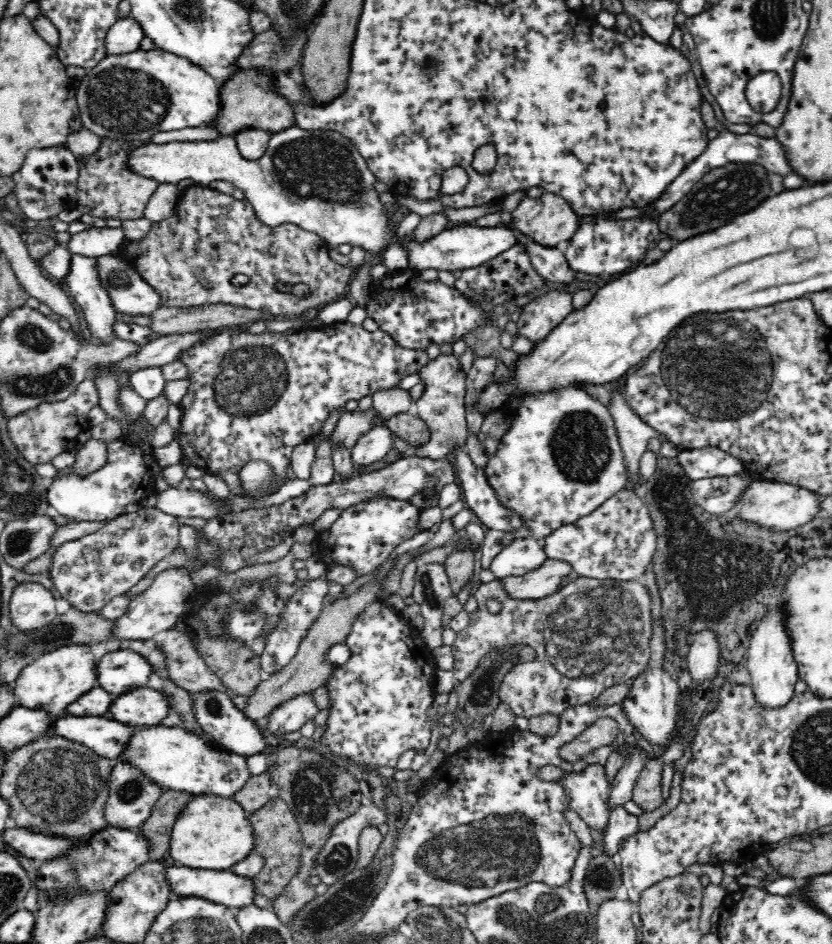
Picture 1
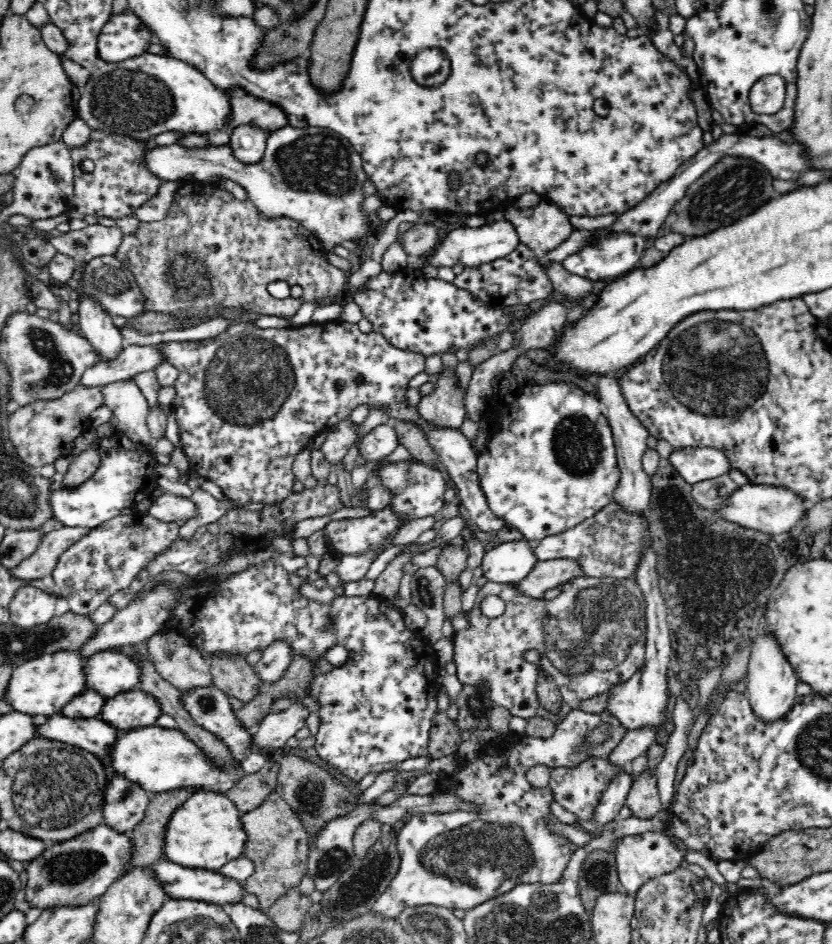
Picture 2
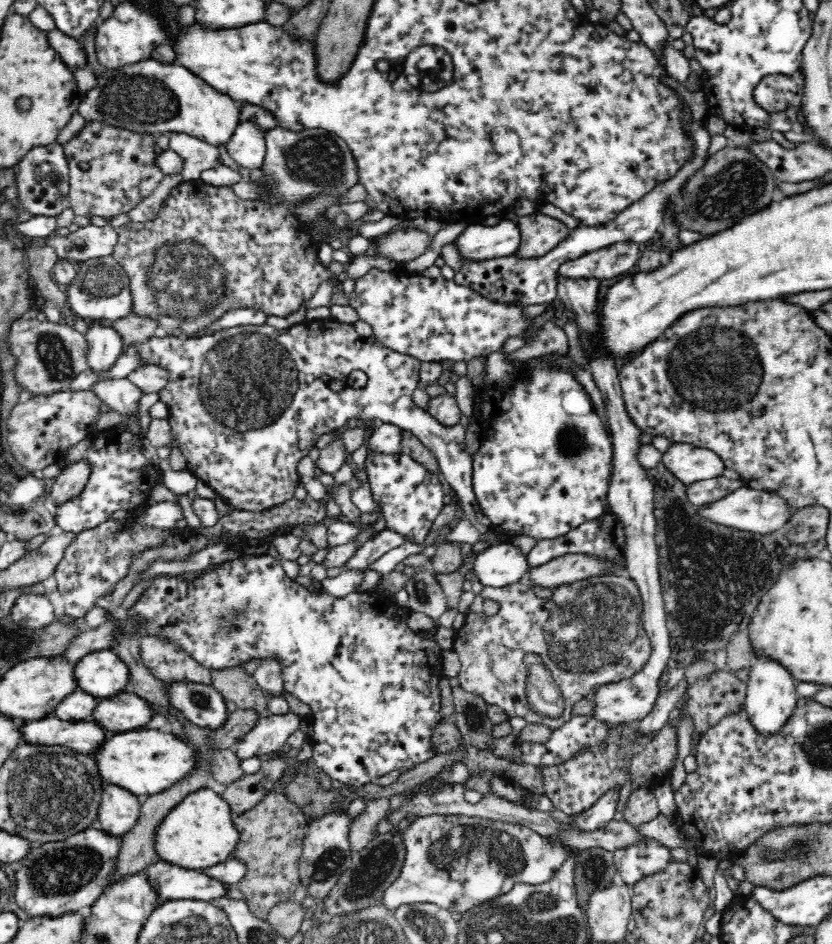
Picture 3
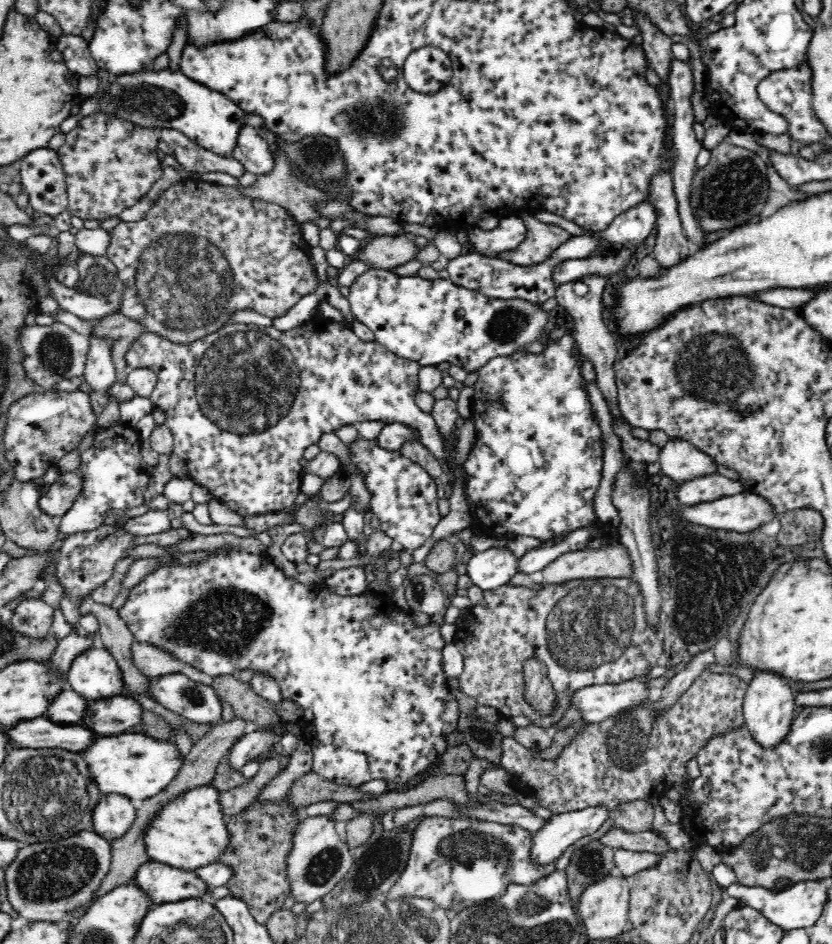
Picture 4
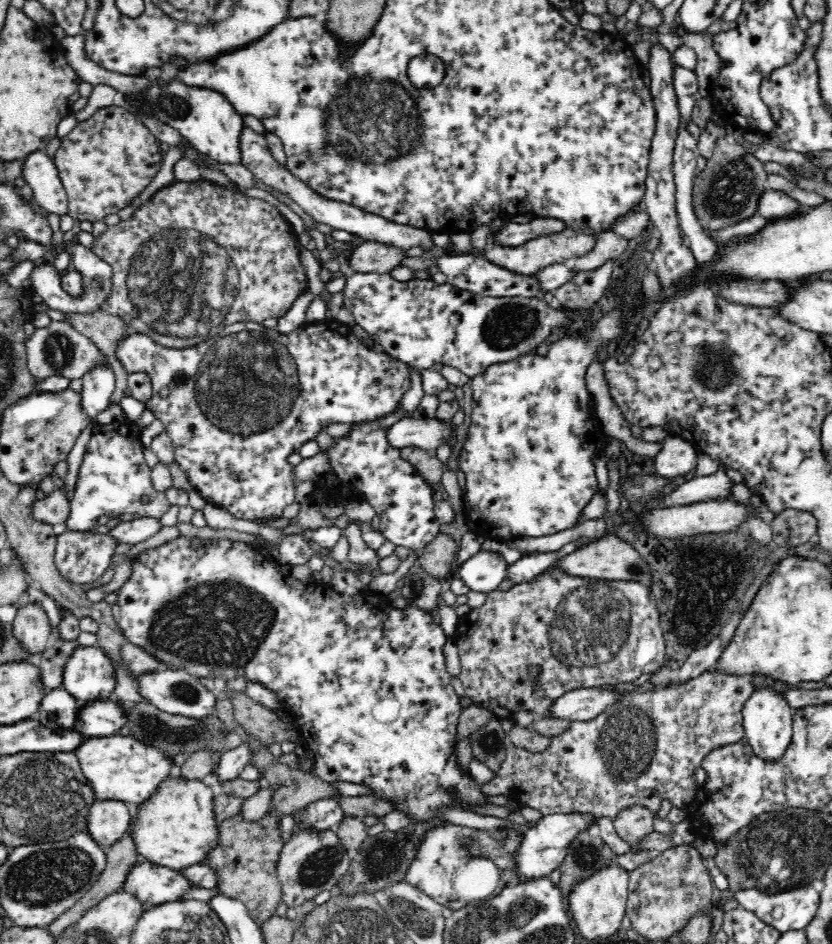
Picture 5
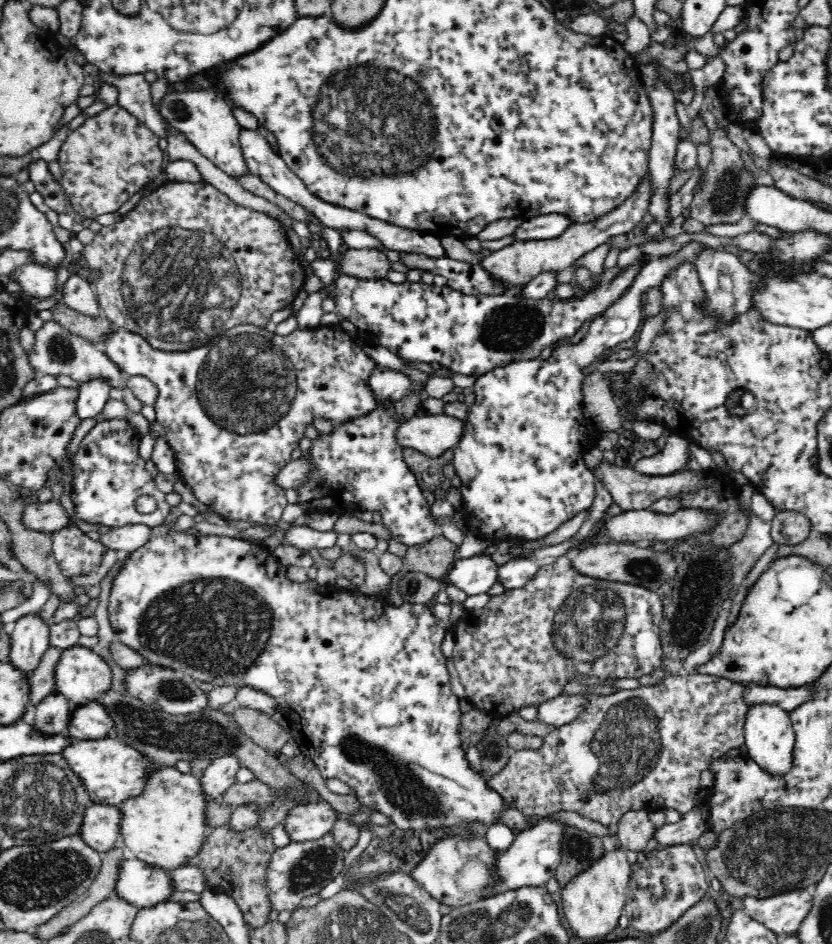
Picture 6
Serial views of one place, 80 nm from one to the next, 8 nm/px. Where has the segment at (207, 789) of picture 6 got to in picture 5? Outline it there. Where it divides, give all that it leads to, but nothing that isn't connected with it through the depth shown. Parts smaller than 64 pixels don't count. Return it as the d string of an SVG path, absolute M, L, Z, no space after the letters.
M245 737L244 743L221 754L211 774L218 779L221 786L224 786L226 782L232 782L239 777L242 769L248 764L248 758L250 758L250 748Z

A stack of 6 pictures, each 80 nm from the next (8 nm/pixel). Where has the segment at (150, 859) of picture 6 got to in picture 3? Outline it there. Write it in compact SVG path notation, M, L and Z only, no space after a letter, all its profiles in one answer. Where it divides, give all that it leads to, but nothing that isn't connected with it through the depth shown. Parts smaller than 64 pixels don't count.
M202 788L186 794L162 818L154 830L152 845L158 854L157 860L192 870L200 870L224 862L234 852L238 842L238 831L232 823L233 817L230 805L224 801L221 794L210 788Z

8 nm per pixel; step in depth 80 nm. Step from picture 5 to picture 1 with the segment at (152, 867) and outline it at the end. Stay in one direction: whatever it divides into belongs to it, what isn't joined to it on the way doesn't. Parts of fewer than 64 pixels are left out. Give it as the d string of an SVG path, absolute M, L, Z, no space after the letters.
M166 864L166 881L170 885L173 897L196 897L215 902L219 905L229 907L232 911L242 906L252 905L252 900L256 896L252 879L234 874L230 870L206 870L199 868L190 868L189 865Z

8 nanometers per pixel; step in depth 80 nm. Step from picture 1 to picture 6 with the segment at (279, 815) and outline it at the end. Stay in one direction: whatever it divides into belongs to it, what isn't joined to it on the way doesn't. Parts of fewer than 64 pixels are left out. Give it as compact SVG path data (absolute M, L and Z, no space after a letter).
M226 824L211 829L204 838L204 844L196 856L192 856L181 866L192 866L200 869L206 877L207 886L211 891L231 896L246 923L252 927L265 926L270 914L270 899L266 889L266 864L270 854L276 850L270 833L260 833L256 827L245 831L232 831Z

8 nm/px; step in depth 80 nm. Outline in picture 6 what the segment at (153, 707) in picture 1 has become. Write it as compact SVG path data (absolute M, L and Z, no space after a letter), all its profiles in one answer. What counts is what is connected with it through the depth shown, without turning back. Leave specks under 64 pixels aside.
M96 701L77 706L71 715L71 723L65 736L70 742L103 739L112 730L111 721L112 718L106 712L106 708Z

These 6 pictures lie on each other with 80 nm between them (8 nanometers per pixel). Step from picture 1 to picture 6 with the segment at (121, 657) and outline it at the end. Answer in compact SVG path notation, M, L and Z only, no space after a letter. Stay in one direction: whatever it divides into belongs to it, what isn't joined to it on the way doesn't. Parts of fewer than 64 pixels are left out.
M80 645L68 648L63 650L54 670L54 693L64 696L72 707L98 701L104 692L110 690L112 671L107 662L90 648Z

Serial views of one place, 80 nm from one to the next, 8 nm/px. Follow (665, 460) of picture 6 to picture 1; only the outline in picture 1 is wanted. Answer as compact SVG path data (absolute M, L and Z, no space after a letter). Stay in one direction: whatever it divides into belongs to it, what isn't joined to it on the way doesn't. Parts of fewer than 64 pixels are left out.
M716 447L678 451L675 459L691 481L734 476L743 469L736 457Z

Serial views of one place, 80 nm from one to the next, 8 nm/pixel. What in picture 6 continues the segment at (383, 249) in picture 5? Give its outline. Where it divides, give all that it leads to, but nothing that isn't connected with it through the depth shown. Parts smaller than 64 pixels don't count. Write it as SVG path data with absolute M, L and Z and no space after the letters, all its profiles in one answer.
M346 249L337 255L336 265L342 275L360 279L384 279L386 273L390 272L386 253L378 249Z

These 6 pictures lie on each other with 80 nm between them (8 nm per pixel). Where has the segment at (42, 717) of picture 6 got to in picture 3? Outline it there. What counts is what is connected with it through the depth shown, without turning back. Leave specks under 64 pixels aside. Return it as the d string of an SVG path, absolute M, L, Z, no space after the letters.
M76 690L72 694L68 694L64 701L56 706L52 716L68 722L89 720L99 702L98 697L90 696L82 690Z

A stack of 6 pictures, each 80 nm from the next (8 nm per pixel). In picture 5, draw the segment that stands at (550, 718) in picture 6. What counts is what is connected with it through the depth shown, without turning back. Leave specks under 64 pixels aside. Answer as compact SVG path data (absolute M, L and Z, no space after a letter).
M590 688L572 690L562 694L549 709L549 718L562 721L593 720L604 708L617 702L622 696L618 692Z

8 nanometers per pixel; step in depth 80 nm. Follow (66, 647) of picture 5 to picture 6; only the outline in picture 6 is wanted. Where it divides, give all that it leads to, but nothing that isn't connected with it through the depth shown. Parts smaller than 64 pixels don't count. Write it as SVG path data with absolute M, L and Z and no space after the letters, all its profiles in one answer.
M49 648L40 662L40 666L34 670L32 676L29 676L28 699L29 706L26 713L17 722L26 722L32 725L34 723L34 714L36 706L49 694L54 693L54 670L57 661L60 659L63 650Z

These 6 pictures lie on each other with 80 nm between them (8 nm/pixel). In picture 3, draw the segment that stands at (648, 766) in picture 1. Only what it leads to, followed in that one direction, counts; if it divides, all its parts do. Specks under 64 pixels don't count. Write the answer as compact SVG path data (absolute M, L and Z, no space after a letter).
M652 787L632 792L622 812L622 821L639 828L654 820L661 812Z

